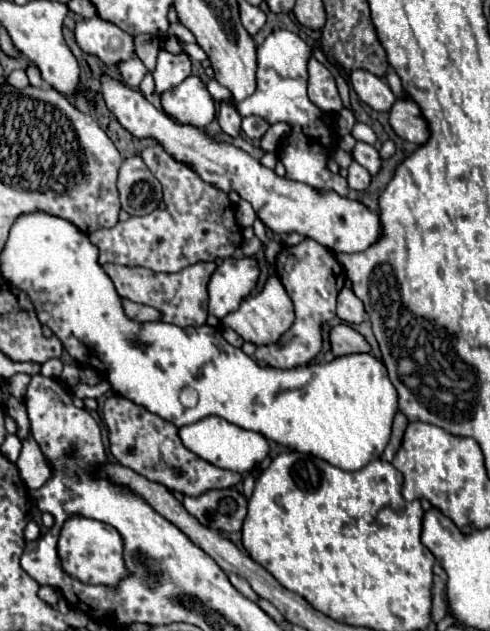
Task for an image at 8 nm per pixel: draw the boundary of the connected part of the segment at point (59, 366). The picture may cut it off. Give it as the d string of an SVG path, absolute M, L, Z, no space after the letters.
M53 358L42 364L40 374L50 377L59 378L63 370L63 362L60 358Z

